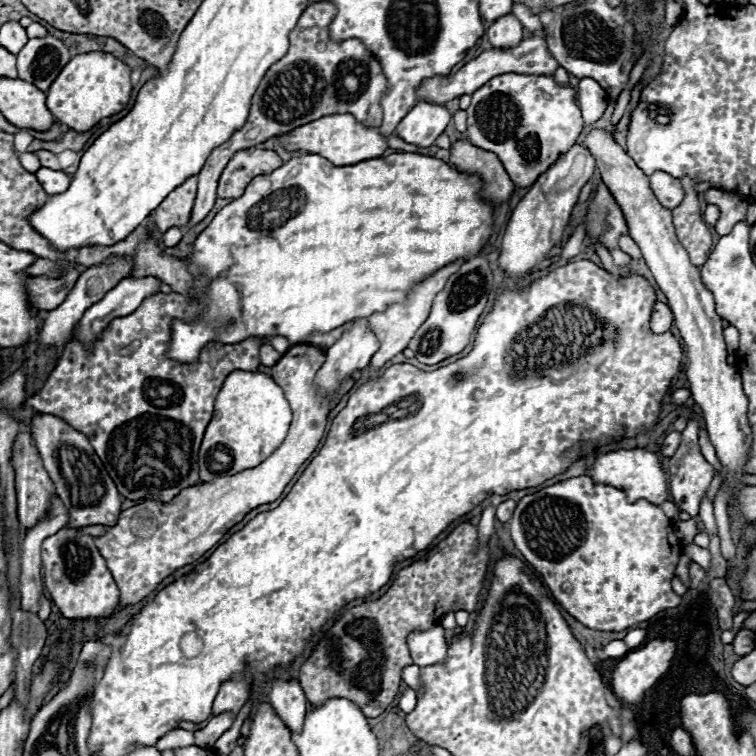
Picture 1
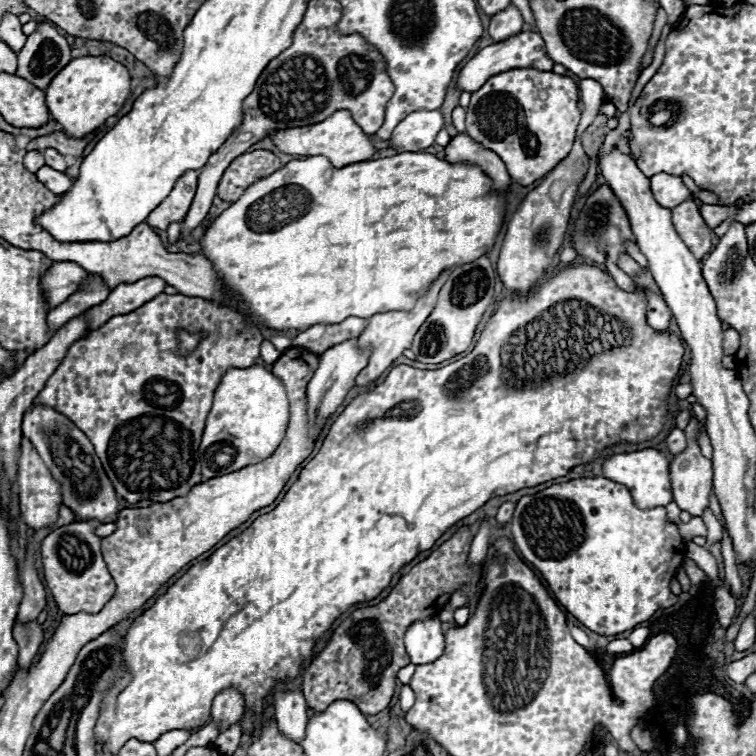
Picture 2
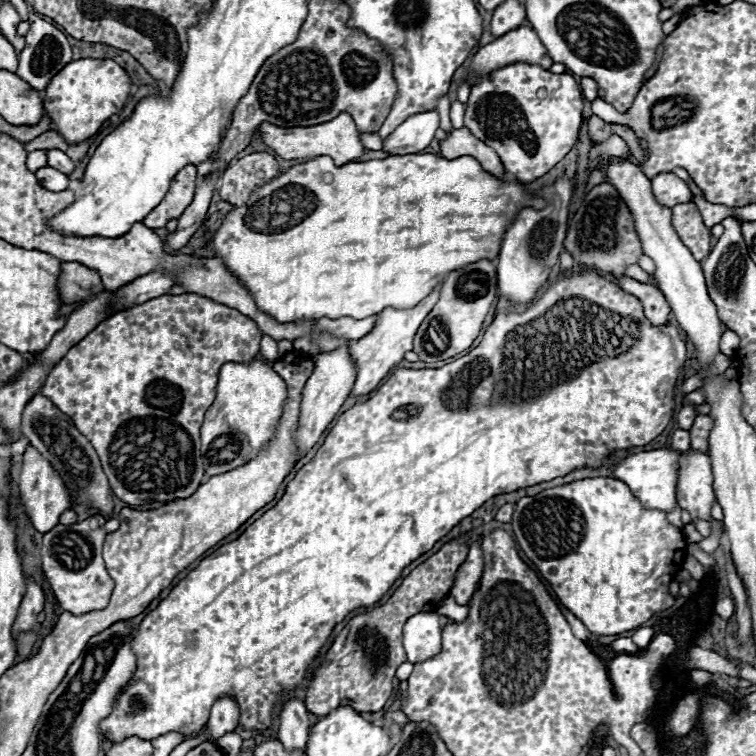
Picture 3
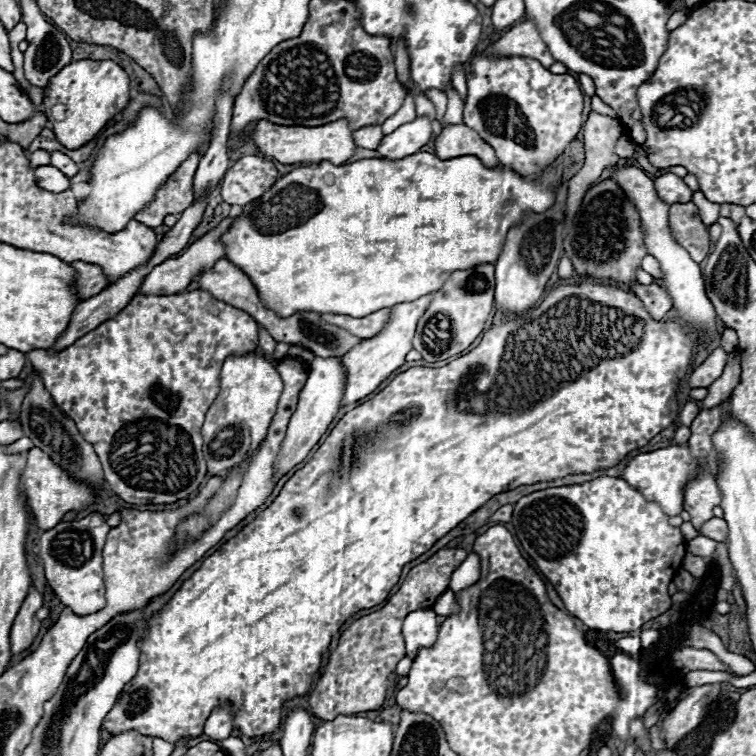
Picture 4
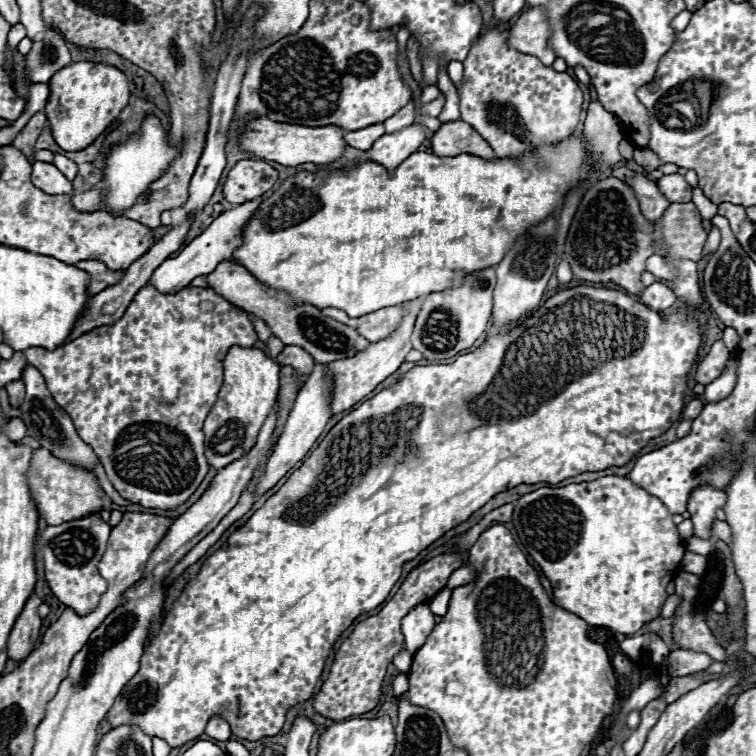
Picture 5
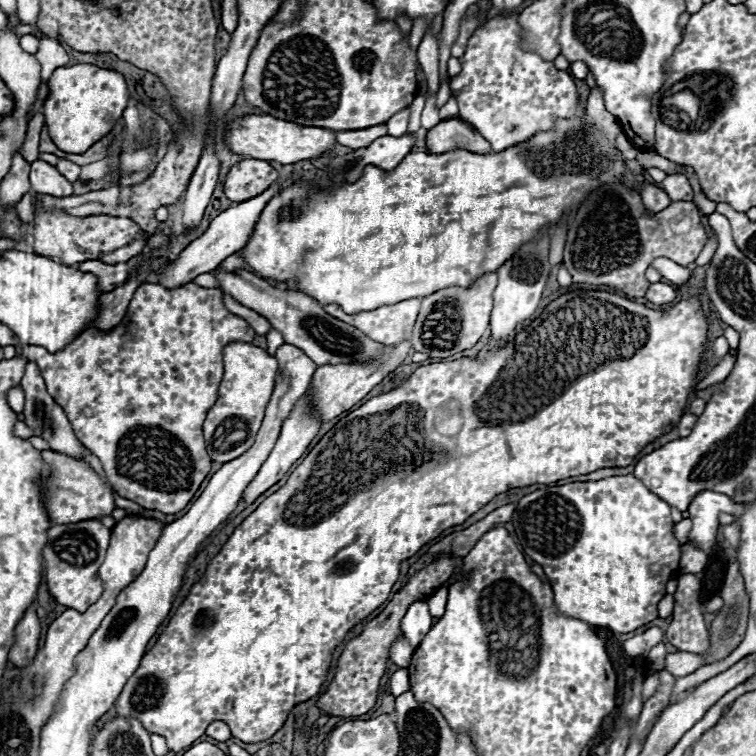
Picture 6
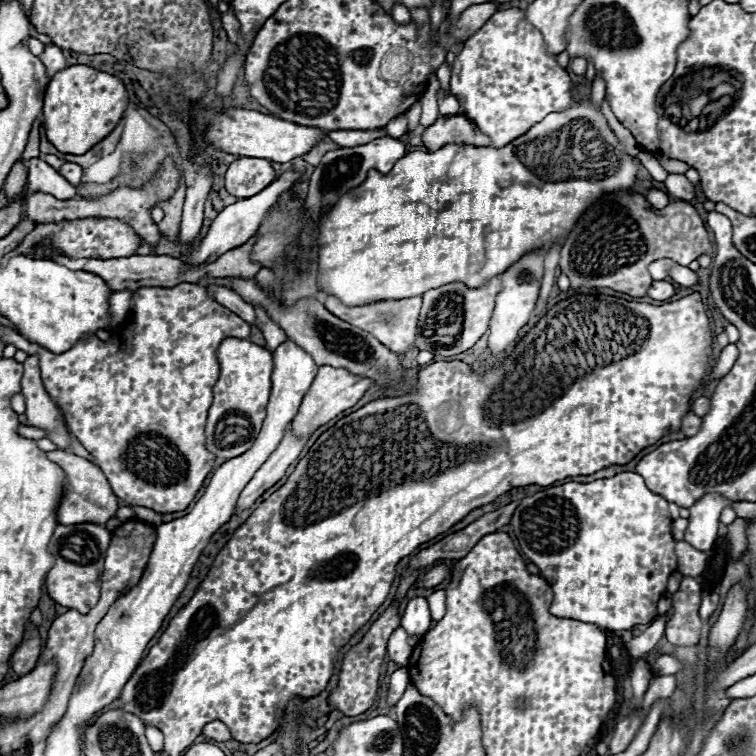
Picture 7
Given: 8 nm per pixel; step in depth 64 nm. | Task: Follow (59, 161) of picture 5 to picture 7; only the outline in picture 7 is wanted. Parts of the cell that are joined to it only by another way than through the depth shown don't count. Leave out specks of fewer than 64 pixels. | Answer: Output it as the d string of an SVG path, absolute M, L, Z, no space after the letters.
M66 162L62 168L60 168L60 174L74 186L80 184L80 178L82 178L82 168L78 164L72 164L72 162Z

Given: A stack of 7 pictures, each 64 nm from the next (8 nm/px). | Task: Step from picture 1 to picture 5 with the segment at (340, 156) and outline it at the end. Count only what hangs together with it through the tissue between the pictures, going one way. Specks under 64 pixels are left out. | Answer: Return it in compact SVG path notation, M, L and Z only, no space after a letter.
M254 118L246 122L246 126L240 130L238 140L240 148L262 158L262 160L276 160L282 166L298 166L304 162L314 162L314 164L328 164L334 162L342 156L346 142L342 140L344 130L338 126L298 126L298 124L284 124L284 122L274 122L270 118Z

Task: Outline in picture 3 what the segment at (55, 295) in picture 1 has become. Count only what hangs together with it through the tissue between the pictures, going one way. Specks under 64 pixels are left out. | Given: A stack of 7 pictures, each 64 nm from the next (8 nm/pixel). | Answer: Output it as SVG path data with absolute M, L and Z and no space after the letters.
M64 262L62 264L62 276L58 276L58 292L64 302L80 302L96 292L102 292L104 284L96 270L86 268L78 262Z

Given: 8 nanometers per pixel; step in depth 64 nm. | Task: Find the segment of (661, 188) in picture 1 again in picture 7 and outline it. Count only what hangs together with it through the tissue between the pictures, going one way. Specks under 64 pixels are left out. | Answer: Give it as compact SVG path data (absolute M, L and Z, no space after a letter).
M668 174L664 186L668 188L668 194L680 200L692 200L696 196L696 186L684 174Z

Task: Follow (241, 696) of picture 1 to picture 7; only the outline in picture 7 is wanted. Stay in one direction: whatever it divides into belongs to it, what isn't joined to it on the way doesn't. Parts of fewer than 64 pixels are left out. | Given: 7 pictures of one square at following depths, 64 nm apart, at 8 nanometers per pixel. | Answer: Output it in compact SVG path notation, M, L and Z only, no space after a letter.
M212 720L208 722L204 728L202 728L202 736L206 738L212 738L212 740L218 740L218 742L226 742L230 740L230 730L226 728L226 724L222 724L220 720Z

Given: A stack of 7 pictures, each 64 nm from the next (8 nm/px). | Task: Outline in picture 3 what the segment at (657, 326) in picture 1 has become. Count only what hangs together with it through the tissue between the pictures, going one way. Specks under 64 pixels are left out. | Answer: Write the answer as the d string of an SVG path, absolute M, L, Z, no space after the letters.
M628 276L620 278L618 280L618 286L622 290L626 290L628 294L634 294L642 304L644 304L644 312L646 312L646 318L654 324L654 326L660 326L660 324L666 324L668 322L668 314L670 314L670 306L662 294L660 288L656 286L650 286L650 284L642 284L642 282L636 282Z

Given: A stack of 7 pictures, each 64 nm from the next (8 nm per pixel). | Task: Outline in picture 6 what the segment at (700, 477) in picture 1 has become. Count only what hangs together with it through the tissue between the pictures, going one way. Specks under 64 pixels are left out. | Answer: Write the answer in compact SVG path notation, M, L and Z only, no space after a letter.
M712 490L700 492L688 508L690 520L692 520L692 530L690 530L688 542L698 544L702 550L710 550L716 540L720 512L741 515L744 510L746 510L745 504L732 502L726 494L712 492Z

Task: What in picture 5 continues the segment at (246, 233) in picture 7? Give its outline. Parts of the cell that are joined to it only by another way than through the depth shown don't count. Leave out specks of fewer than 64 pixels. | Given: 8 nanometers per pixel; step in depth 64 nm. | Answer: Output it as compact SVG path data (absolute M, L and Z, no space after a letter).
M266 192L266 194L260 196L260 198L254 198L254 200L244 202L244 204L240 204L240 206L232 208L232 210L222 212L198 238L194 238L184 250L180 250L180 254L178 254L176 258L164 260L164 262L154 270L154 274L152 274L152 278L150 278L148 284L154 284L160 292L174 294L174 292L186 288L196 276L210 274L220 262L230 260L232 254L234 254L234 250L236 250L238 246L242 246L242 232L244 232L246 224L252 220L254 212L260 208L260 204L262 204L262 200L264 200L266 196L270 196L270 194Z

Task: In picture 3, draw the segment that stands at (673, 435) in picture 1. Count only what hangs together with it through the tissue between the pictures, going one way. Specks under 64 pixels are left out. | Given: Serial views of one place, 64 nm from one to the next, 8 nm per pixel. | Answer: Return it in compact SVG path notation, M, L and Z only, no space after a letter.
M676 430L670 440L670 446L678 452L688 452L690 450L690 434L686 430Z

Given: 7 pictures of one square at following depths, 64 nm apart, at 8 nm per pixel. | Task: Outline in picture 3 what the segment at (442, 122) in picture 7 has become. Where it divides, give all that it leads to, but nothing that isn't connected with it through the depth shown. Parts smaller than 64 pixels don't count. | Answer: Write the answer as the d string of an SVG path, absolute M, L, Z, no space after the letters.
M468 128L450 130L446 138L440 142L440 156L448 160L458 156L472 156L482 164L482 168L486 168L486 172L504 178L504 166L498 160L498 154L482 140L478 140Z

